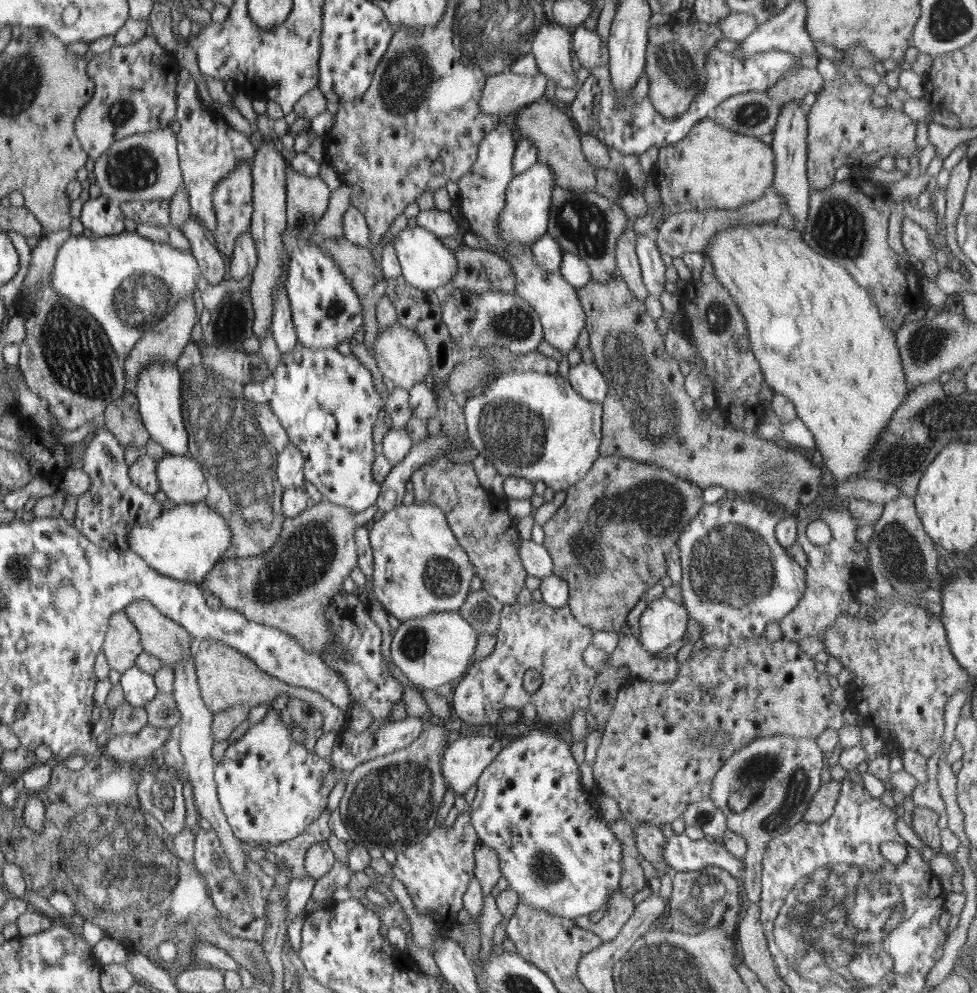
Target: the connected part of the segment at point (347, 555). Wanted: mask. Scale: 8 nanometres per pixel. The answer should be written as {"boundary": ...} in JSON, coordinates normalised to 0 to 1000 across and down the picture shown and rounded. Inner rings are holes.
{"boundary":[[[334,504],[311,514],[302,522],[295,522],[287,536],[287,544],[282,546],[274,558],[253,563],[231,563],[220,569],[210,582],[210,592],[226,604],[226,609],[234,614],[247,617],[257,626],[291,635],[297,638],[311,654],[333,660],[340,658],[348,661],[349,653],[345,651],[339,638],[338,625],[335,624],[334,613],[341,598],[350,593],[350,586],[359,580],[359,576],[367,568],[367,556],[364,550],[364,533],[377,530],[385,520],[387,512],[379,510],[372,516],[360,516],[352,510],[339,510]]]}

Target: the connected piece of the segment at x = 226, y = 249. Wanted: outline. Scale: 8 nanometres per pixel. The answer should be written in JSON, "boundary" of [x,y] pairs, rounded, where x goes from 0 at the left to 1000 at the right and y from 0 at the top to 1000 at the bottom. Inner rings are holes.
{"boundary":[[[248,160],[243,168],[221,184],[217,194],[217,207],[221,217],[221,228],[215,238],[220,249],[226,254],[233,265],[238,257],[240,247],[246,235],[257,230],[259,219],[259,177],[257,167]]]}

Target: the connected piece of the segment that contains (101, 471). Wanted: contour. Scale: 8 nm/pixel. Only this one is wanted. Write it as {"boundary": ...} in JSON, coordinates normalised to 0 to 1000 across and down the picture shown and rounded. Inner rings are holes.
{"boundary":[[[105,421],[98,422],[99,429],[94,433],[98,439],[94,443],[90,444],[87,456],[84,460],[82,472],[94,481],[94,489],[92,493],[87,497],[84,497],[79,502],[80,513],[78,514],[78,520],[75,530],[78,534],[81,534],[83,538],[89,540],[100,551],[105,551],[107,554],[117,555],[131,555],[131,548],[129,548],[129,539],[131,535],[139,529],[139,527],[151,527],[158,522],[161,522],[166,518],[166,508],[159,506],[156,499],[147,496],[143,490],[135,486],[132,477],[132,469],[127,464],[127,451],[121,445],[121,442],[107,430]]]}

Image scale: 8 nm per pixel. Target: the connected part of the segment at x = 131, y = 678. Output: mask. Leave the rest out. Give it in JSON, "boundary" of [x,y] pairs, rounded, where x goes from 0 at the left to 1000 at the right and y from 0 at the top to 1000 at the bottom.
{"boundary":[[[139,670],[124,680],[122,688],[126,693],[127,703],[135,711],[147,712],[164,697],[161,694],[157,680],[149,679]]]}

